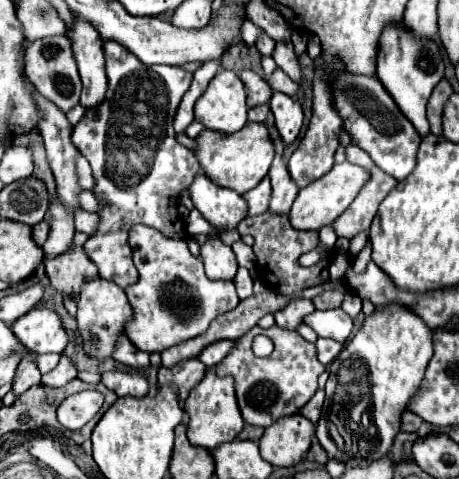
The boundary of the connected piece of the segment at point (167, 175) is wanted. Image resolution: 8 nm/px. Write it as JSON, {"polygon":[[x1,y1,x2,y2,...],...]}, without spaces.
{"polygon":[[104,41,102,45,106,57,106,75,108,75,108,91,104,101,96,109,86,109,84,117,78,125,72,127,72,143,78,151,88,159,92,167,92,175,96,179,96,189,92,189,94,197,98,199,98,217,100,225,94,235,90,235,84,243,84,253,94,261,98,267,98,275,114,281,122,289,132,285,138,279,138,271,132,261,132,249,128,245,128,229,136,223,156,227,166,237,186,237,184,219,178,215,178,195,182,189,188,189,194,177,200,171,200,165,190,149,180,145,174,137,174,113,192,83,192,73,184,71,182,67,164,67,144,65,134,53,128,53,124,45,114,41]]}

